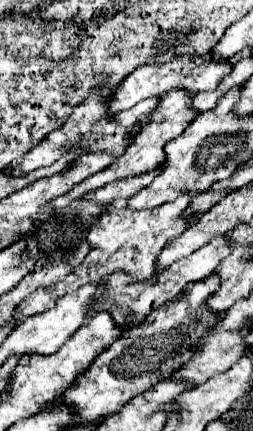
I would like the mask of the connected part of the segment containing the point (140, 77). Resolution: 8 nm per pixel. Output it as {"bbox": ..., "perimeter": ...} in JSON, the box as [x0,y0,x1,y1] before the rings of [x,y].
{"bbox":[109,54,231,116],"perimeter":[[[207,54],[201,56],[201,62],[197,64],[191,56],[177,56],[171,64],[147,64],[137,68],[135,72],[131,72],[123,84],[115,90],[111,102],[109,102],[109,116],[119,114],[121,110],[127,110],[131,106],[135,106],[137,102],[145,100],[145,98],[161,98],[165,96],[169,90],[175,88],[183,88],[183,90],[191,90],[191,92],[201,92],[201,90],[215,90],[215,86],[229,74],[231,64],[207,64]]]}

